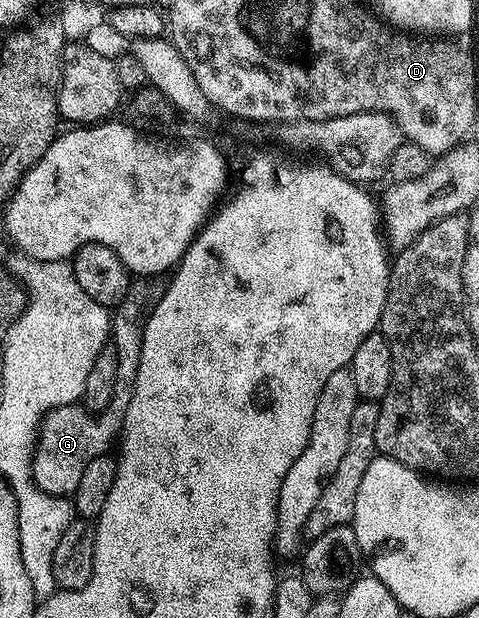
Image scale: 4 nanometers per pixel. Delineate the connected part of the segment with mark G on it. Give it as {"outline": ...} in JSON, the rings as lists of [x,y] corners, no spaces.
{"outline":[[[137,282],[130,287],[123,302],[111,312],[111,346],[117,351],[119,370],[117,371],[117,389],[111,402],[104,410],[95,413],[89,411],[84,403],[59,406],[50,412],[43,421],[39,433],[37,450],[33,460],[33,476],[43,491],[53,496],[69,496],[79,486],[83,470],[91,458],[106,455],[109,447],[114,447],[121,431],[121,422],[131,402],[131,392],[135,374],[139,370],[139,354],[143,350],[143,330],[145,318],[155,300],[155,291],[149,282]]]}

